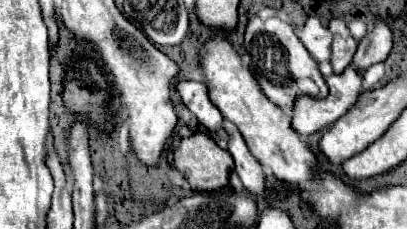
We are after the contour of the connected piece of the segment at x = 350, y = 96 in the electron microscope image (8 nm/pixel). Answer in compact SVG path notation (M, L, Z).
M346 68L342 74L328 76L326 84L330 90L326 98L298 98L298 102L294 102L292 128L302 138L318 132L320 128L328 128L344 116L358 100L362 78L354 68Z

